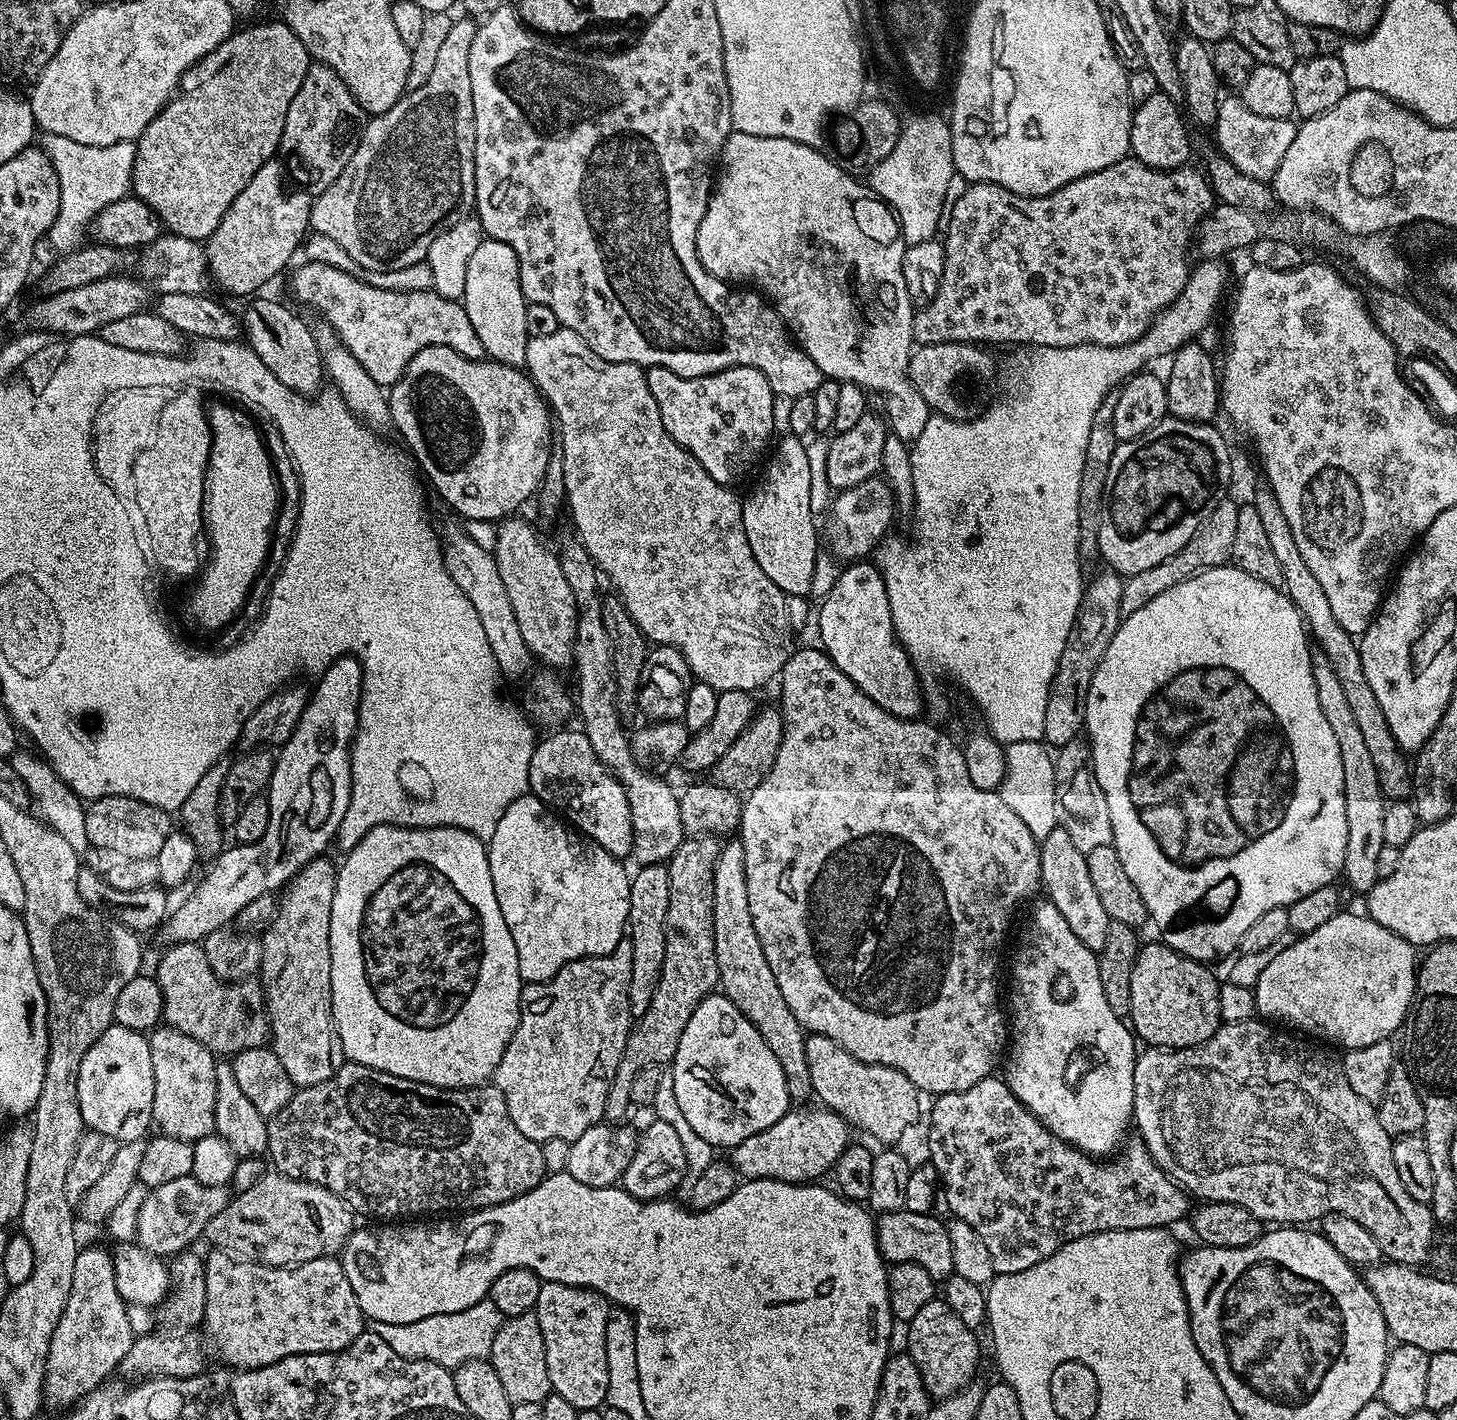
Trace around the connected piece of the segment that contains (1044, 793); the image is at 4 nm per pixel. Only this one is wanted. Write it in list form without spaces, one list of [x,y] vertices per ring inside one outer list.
[[[1023,740],[1005,747],[1007,770],[1000,793],[1006,806],[1025,822],[1039,842],[1059,825],[1059,805],[1056,802],[1056,767],[1051,751],[1037,740]]]

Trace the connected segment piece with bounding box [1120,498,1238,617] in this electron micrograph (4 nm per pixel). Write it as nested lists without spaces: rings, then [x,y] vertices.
[[[1225,498],[1216,505],[1216,509],[1208,515],[1204,525],[1170,558],[1158,562],[1158,566],[1150,566],[1150,570],[1142,570],[1142,574],[1134,574],[1124,580],[1122,602],[1120,603],[1121,617],[1134,614],[1146,602],[1150,602],[1158,594],[1186,582],[1191,576],[1204,572],[1208,568],[1225,567],[1232,559],[1232,546],[1234,544],[1234,529],[1238,526],[1238,504],[1231,498]]]

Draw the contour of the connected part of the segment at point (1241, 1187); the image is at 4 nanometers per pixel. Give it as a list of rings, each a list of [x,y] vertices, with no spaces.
[[[1253,1018],[1246,1022],[1221,1023],[1220,1029],[1214,1035],[1193,1048],[1145,1047],[1137,1055],[1134,1066],[1132,1118],[1134,1128],[1140,1131],[1137,1132],[1138,1139],[1146,1146],[1150,1158],[1154,1158],[1154,1162],[1167,1176],[1193,1197],[1201,1196],[1199,1198],[1201,1201],[1237,1204],[1250,1210],[1250,1214],[1254,1214],[1256,1220],[1268,1226],[1308,1226],[1311,1225],[1311,1220],[1319,1222],[1331,1212],[1346,1214],[1354,1218],[1354,1222],[1362,1222],[1362,1226],[1366,1226],[1366,1230],[1374,1234],[1381,1257],[1387,1258],[1393,1264],[1423,1265],[1423,1260],[1427,1258],[1428,1251],[1432,1248],[1434,1221],[1431,1207],[1410,1198],[1410,1194],[1406,1194],[1406,1186],[1398,1182],[1398,1170],[1394,1170],[1392,1153],[1393,1137],[1388,1136],[1386,1130],[1382,1130],[1382,1122],[1378,1122],[1376,1117],[1376,1104],[1366,1098],[1358,1098],[1358,1094],[1354,1094],[1350,1082],[1346,1082],[1344,1065],[1337,1057],[1335,1060],[1334,1057],[1327,1056],[1322,1049],[1315,1048],[1320,1046],[1307,1042],[1312,1043],[1299,1035],[1277,1030],[1263,1019]]]

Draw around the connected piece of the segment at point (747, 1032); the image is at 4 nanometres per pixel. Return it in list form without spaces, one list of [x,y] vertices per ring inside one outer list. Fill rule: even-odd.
[[[723,994],[707,996],[690,1014],[670,1071],[683,1117],[713,1146],[741,1144],[790,1110],[786,1074],[758,1030]]]

